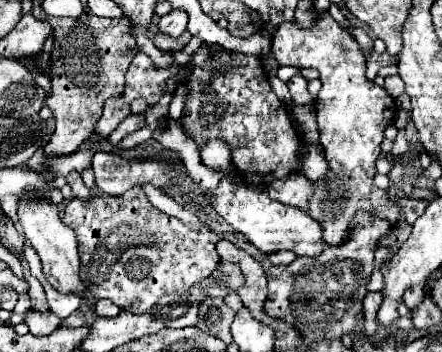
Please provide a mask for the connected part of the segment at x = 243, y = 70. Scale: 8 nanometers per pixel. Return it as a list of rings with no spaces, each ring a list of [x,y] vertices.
[[[201,47],[187,65],[169,65],[169,69],[155,69],[152,60],[139,52],[127,69],[123,97],[127,103],[143,97],[149,105],[155,105],[167,91],[167,81],[175,76],[177,85],[185,83],[185,87],[189,89],[185,113],[179,123],[197,145],[203,145],[209,139],[227,141],[231,147],[233,165],[251,185],[269,185],[273,179],[283,179],[295,173],[303,145],[297,131],[293,129],[293,123],[289,121],[287,107],[271,91],[263,63],[257,55],[229,51],[207,53],[207,47]]]

